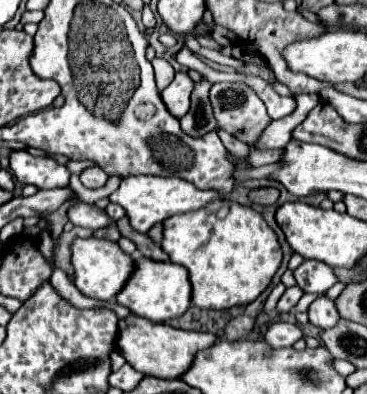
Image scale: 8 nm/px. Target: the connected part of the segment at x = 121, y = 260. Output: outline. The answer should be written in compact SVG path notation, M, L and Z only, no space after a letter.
M76 238L70 246L70 262L74 268L74 286L90 298L96 300L110 300L114 298L120 290L122 284L128 280L130 272L134 270L134 258L124 254L116 242L110 240L100 240L100 238Z

